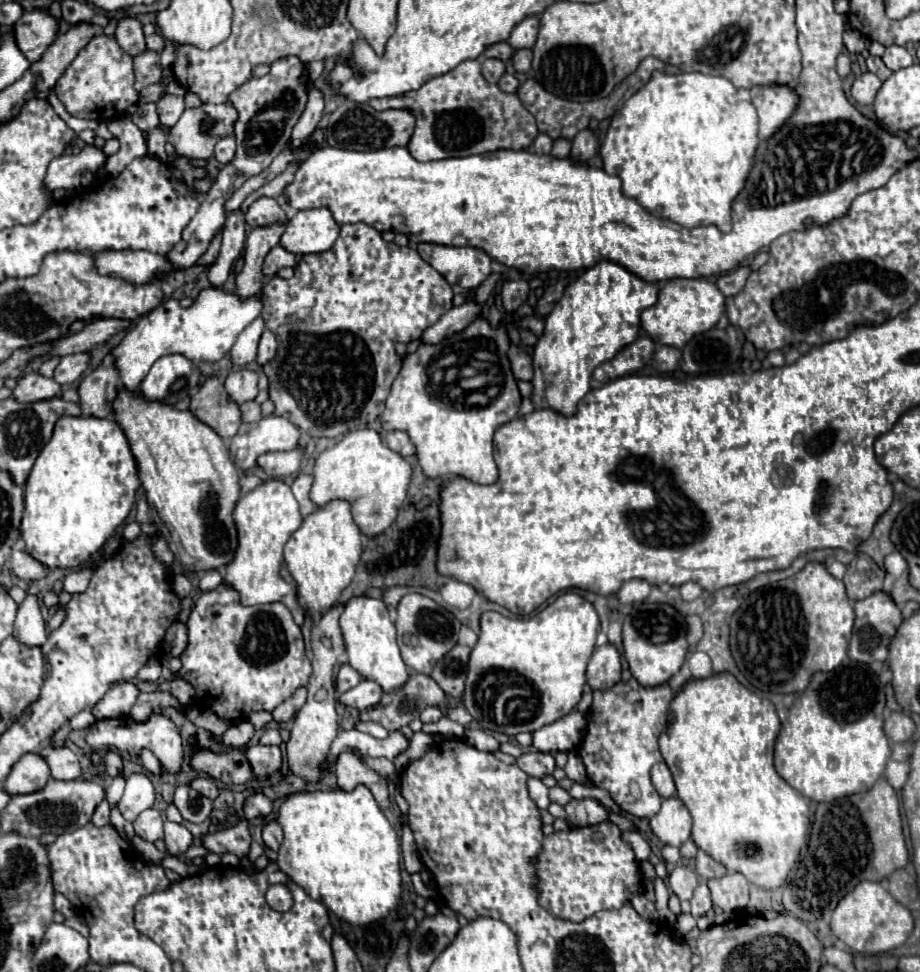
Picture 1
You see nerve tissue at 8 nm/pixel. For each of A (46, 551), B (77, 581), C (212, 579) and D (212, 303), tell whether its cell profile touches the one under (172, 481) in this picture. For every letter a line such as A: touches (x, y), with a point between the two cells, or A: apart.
A: touches (129, 448)
B: apart
C: touches (210, 568)
D: touches (128, 390)

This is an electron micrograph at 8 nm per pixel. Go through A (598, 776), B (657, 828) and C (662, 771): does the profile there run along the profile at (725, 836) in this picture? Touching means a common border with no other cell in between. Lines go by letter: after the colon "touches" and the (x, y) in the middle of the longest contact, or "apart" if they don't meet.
A: touches (668, 713)
B: touches (689, 814)
C: touches (671, 776)

